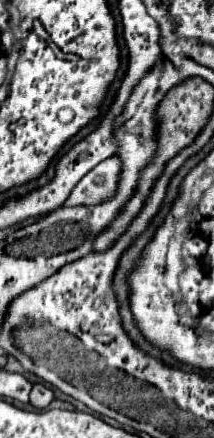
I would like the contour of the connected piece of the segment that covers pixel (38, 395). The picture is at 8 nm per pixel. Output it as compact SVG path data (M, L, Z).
M35 384L35 390L31 392L31 404L35 408L47 408L51 400L53 400L53 390L43 384Z

